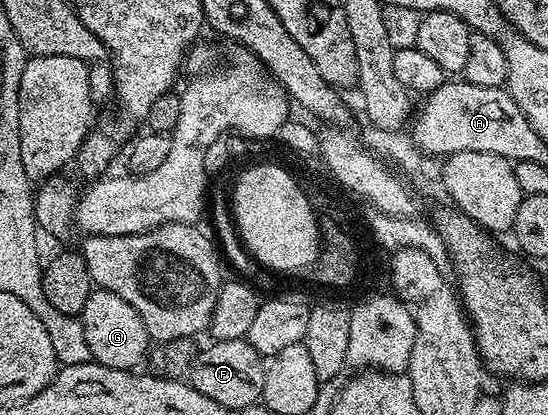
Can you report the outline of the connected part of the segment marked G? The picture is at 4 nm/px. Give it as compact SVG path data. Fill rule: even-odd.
M103 289L91 290L80 320L93 355L93 362L102 363L112 369L128 371L137 368L137 363L147 358L146 326L140 313L136 313L136 309L132 309L132 305L124 301L124 297L118 297L116 293Z

